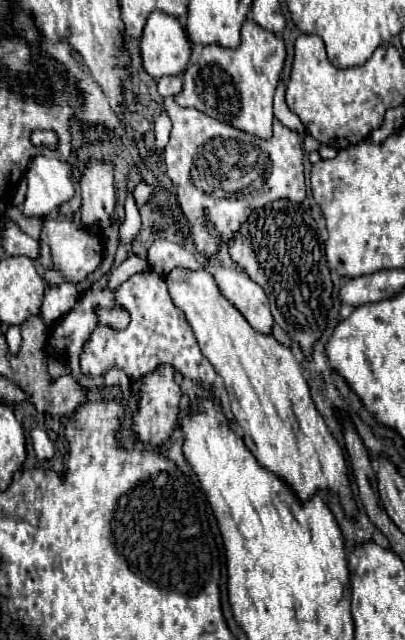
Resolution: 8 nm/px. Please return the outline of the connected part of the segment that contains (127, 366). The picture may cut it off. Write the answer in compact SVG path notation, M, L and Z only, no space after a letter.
M153 270L133 274L115 292L117 302L129 312L131 322L125 330L115 330L111 326L97 326L81 352L81 370L85 376L103 376L111 368L123 370L131 378L139 378L151 372L159 362L173 364L181 376L187 376L205 388L211 388L215 380L215 370L209 360L201 354L197 340L185 314L175 308L167 292L165 278Z

